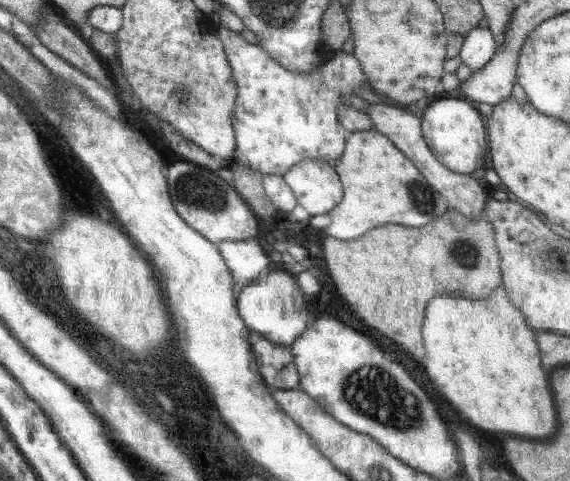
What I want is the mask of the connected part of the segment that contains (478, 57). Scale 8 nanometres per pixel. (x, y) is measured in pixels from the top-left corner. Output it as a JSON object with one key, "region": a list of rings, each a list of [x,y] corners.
{"region":[[[477,26],[464,36],[464,42],[460,48],[459,58],[472,71],[480,71],[497,50],[498,44],[489,27]]]}

